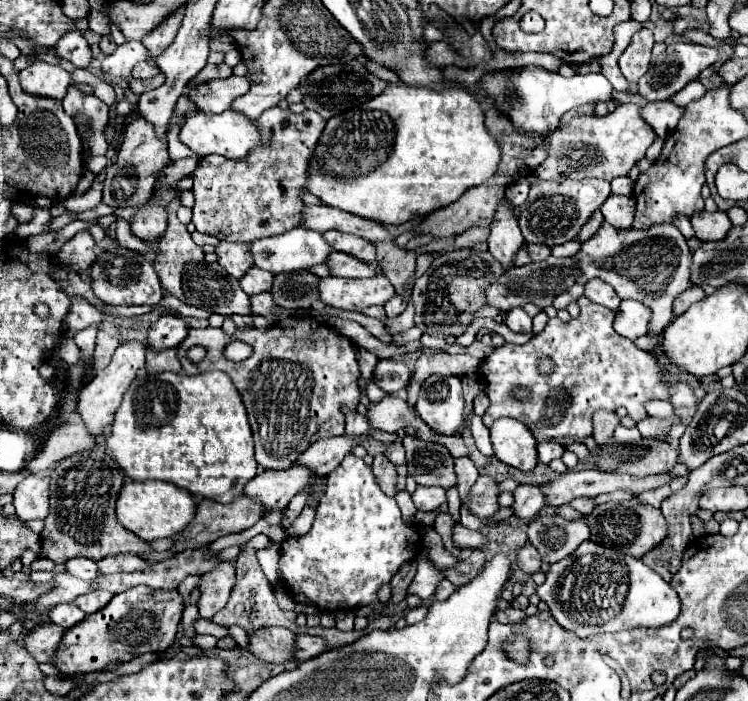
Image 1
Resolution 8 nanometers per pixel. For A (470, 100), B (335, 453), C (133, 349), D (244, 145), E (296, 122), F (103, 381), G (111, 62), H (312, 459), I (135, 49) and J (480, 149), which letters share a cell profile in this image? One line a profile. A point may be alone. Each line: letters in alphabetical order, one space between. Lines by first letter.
A J
B H
C F
D
E
G I

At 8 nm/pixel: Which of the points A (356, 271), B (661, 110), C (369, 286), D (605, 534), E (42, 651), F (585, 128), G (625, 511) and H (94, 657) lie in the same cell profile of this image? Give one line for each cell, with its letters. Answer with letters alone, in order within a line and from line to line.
A
B
C
D G
E
F
H

